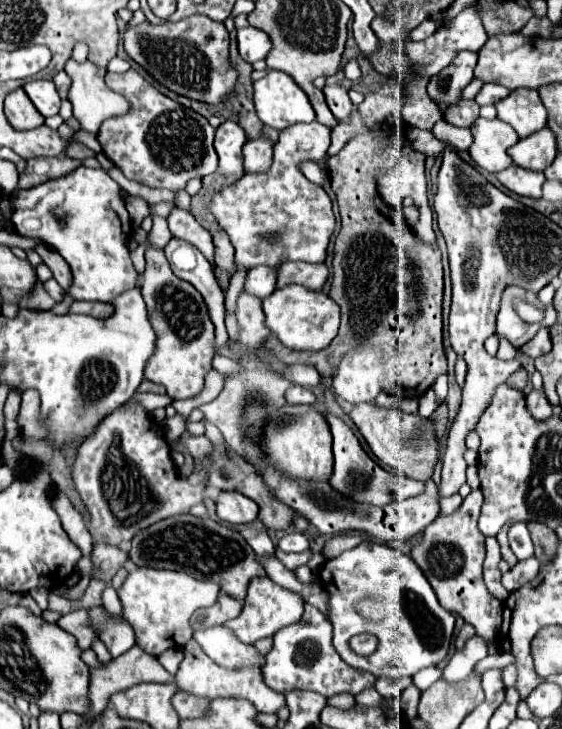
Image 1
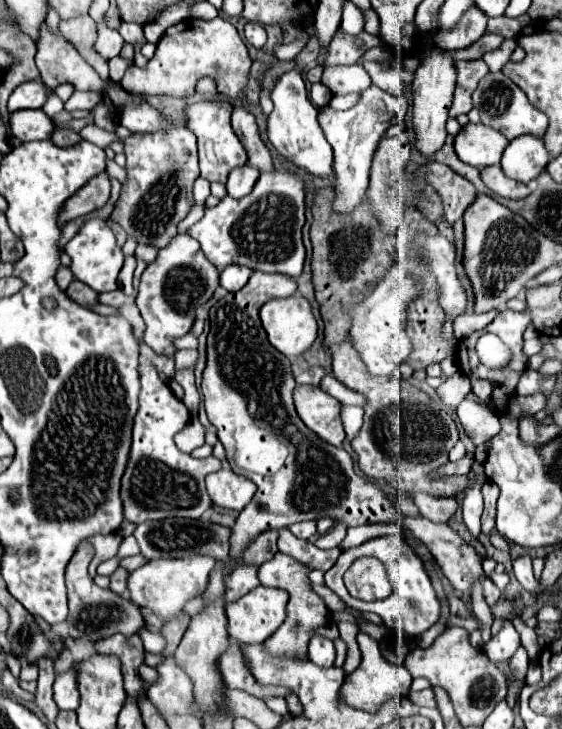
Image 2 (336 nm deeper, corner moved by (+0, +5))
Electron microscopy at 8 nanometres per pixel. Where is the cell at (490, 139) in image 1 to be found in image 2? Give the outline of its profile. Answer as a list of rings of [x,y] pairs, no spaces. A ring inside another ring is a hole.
[[[468,123],[456,135],[458,159],[474,167],[498,165],[506,145],[508,139],[500,131],[490,129],[484,123]]]

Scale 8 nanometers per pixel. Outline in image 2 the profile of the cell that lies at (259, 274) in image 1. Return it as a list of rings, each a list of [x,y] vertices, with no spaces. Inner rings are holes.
[[[228,265],[220,273],[220,285],[228,291],[240,291],[248,283],[250,275],[252,275],[252,269],[246,269],[242,265]]]

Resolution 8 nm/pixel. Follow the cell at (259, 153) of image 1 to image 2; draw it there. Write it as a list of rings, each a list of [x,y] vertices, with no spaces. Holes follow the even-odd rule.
[[[250,163],[232,169],[230,177],[228,177],[228,183],[226,183],[228,195],[230,197],[244,197],[244,195],[248,195],[250,189],[256,185],[258,177],[260,177],[260,169],[252,167]]]

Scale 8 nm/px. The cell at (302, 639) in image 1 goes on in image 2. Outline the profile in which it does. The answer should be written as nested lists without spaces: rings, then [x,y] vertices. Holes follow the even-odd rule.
[[[314,635],[308,643],[308,657],[310,657],[310,661],[314,661],[320,667],[332,667],[334,659],[336,659],[334,643],[330,639]]]

